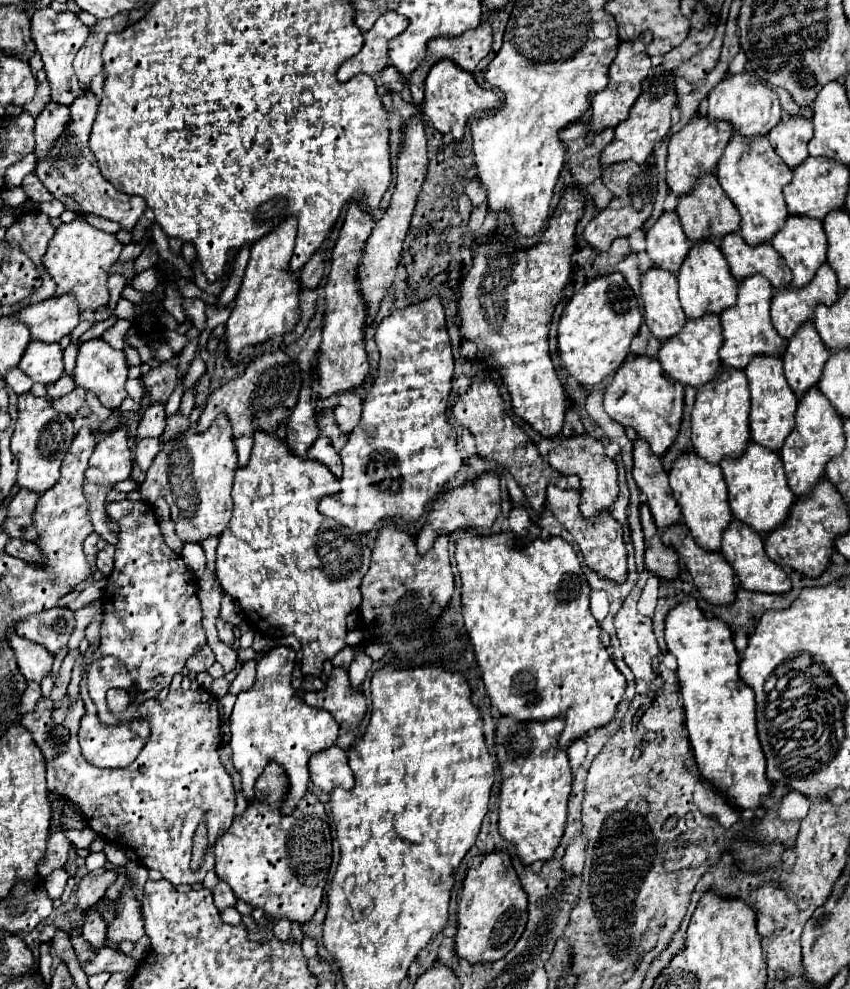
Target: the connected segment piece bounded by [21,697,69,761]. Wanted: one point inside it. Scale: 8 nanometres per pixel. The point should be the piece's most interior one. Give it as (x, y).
(51, 738)

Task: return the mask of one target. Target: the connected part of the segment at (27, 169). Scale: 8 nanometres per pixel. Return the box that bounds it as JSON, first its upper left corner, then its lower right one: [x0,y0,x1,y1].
[5,153,37,185]

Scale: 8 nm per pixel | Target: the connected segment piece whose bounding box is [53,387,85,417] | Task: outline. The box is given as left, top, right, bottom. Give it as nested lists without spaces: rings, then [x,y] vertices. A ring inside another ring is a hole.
[[[75,387],[75,389],[73,389],[69,395],[65,395],[63,399],[55,399],[53,407],[55,407],[55,411],[73,417],[83,403],[85,403],[85,391],[83,391],[81,387]]]

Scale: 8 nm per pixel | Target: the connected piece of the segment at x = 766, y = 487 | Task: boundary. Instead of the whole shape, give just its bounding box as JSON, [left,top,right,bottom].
[719,441,795,533]

